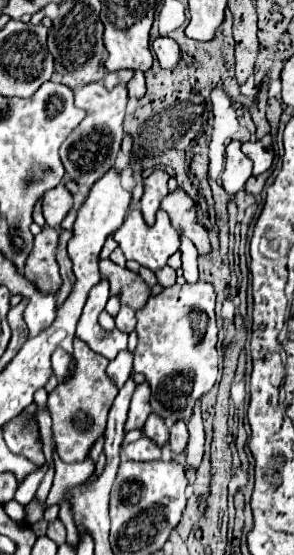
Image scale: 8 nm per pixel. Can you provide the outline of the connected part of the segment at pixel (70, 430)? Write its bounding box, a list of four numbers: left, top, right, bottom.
[48,339,118,463]

